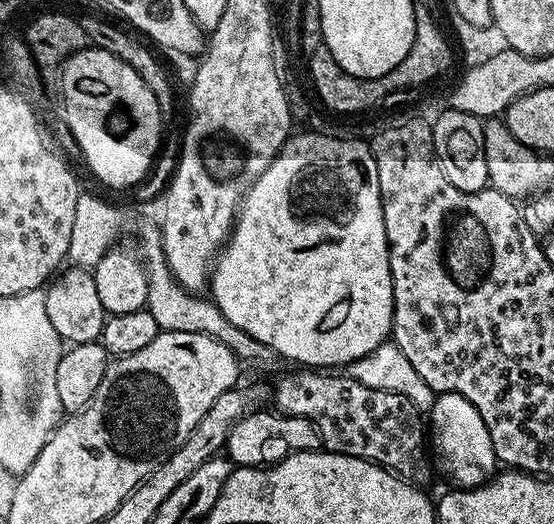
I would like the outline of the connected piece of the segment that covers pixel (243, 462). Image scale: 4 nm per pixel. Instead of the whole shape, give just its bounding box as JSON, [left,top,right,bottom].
[225,409,322,468]

